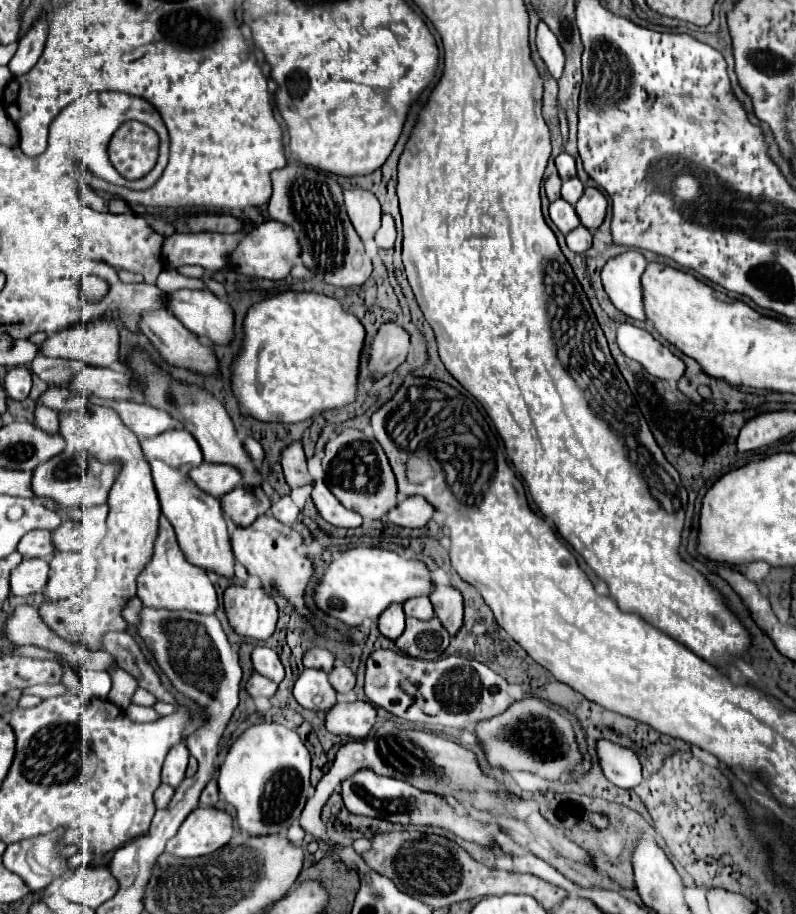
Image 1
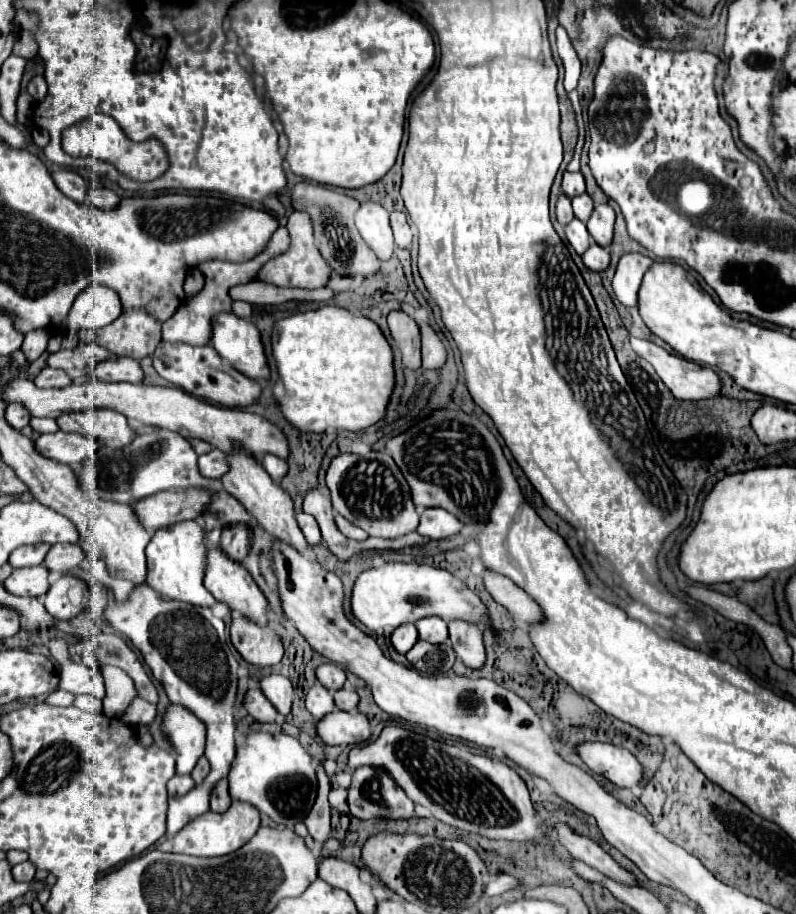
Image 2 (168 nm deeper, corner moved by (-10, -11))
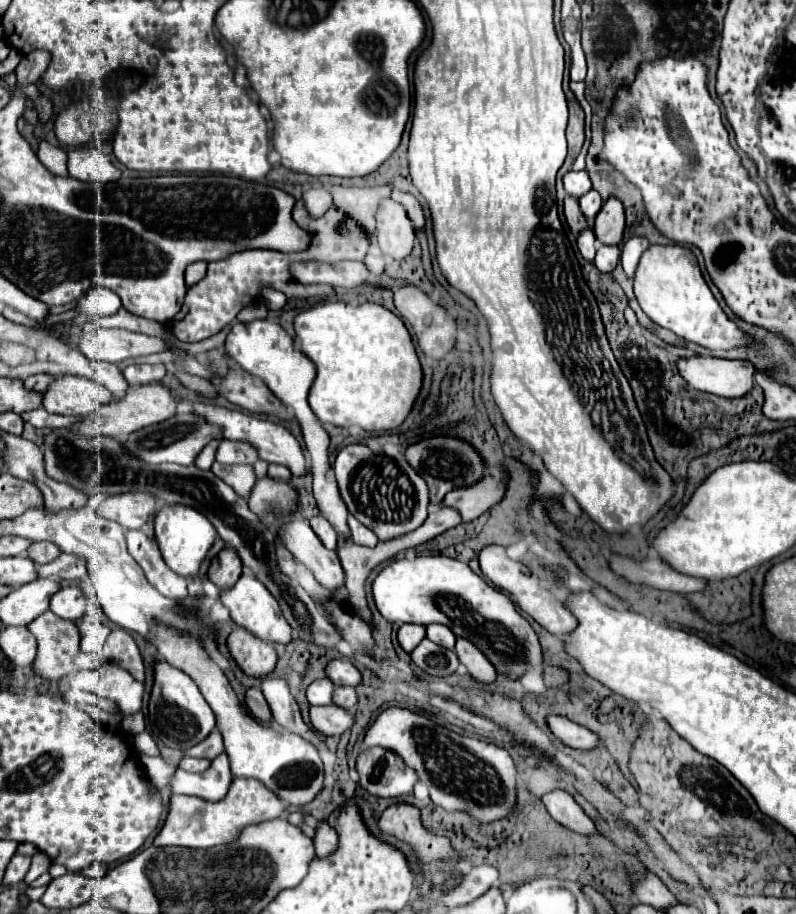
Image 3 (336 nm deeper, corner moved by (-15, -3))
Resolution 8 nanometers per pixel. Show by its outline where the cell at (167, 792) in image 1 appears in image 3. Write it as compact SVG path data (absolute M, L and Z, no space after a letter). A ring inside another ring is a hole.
M185 756L179 762L179 768L187 770L187 772L205 772L209 766L211 766L211 760L207 760L207 758L189 758L189 756Z

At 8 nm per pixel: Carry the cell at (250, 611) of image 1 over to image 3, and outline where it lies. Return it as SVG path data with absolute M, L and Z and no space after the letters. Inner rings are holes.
M235 626L227 638L227 648L237 666L253 678L265 678L277 664L273 644L267 644L251 632Z

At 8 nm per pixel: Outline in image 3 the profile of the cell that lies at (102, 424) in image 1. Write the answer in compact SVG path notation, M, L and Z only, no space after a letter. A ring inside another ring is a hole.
M53 376L51 384L43 392L43 408L53 414L89 416L99 406L113 400L111 392L93 380L79 376Z

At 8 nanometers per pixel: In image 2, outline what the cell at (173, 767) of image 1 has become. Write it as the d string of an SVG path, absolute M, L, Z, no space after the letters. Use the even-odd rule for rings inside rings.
M174 704L168 706L164 724L164 734L168 734L174 750L176 750L176 772L180 776L188 776L196 766L198 758L204 754L204 728L196 716L190 716L186 708L178 708Z

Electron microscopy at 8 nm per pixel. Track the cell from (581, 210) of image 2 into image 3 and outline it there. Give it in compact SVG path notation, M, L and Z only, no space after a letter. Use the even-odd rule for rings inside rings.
M589 190L585 196L579 198L579 206L581 206L581 212L583 212L587 218L595 218L597 212L601 210L601 206L603 206L603 200L601 200L599 192Z

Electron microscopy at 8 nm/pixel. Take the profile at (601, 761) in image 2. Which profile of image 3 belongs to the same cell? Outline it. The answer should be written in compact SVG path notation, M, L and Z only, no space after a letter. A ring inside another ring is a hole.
M547 716L545 718L549 730L553 732L555 738L559 738L565 746L571 746L571 748L579 748L579 750L591 750L595 748L597 744L601 744L599 736L593 734L591 730L587 730L585 726L579 726L575 722L571 722L569 718L563 718L563 716Z

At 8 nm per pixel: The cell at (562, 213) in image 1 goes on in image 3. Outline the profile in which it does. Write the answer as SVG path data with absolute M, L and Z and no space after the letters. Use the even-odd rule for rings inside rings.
M591 228L583 230L577 238L577 246L579 246L579 252L581 256L587 260L587 262L593 262L595 258L595 250L597 250L597 240L595 240L595 234Z

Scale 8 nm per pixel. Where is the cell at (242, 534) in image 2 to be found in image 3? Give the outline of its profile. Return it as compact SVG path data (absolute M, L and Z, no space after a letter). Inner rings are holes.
M227 548L221 550L209 566L209 580L219 588L219 592L225 592L235 584L235 580L239 580L239 576L241 576L239 556Z

